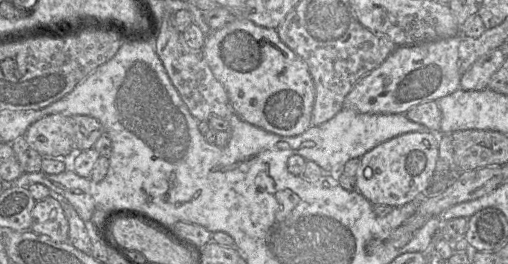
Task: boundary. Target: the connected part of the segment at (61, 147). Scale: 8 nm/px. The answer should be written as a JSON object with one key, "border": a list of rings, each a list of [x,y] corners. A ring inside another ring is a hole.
{"border":[[[47,115],[33,123],[23,138],[43,157],[64,157],[73,149],[73,118]]]}

